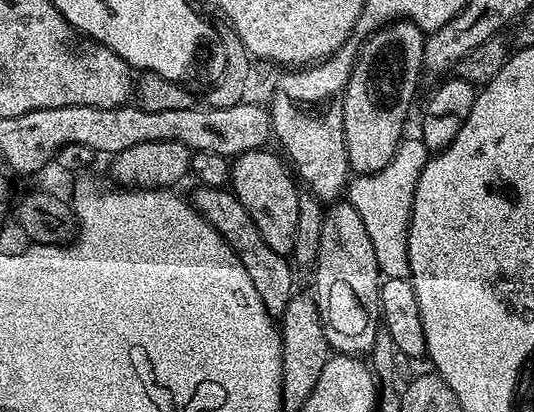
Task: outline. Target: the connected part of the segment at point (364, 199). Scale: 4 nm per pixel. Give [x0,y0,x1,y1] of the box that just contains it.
[345,136,429,278]

